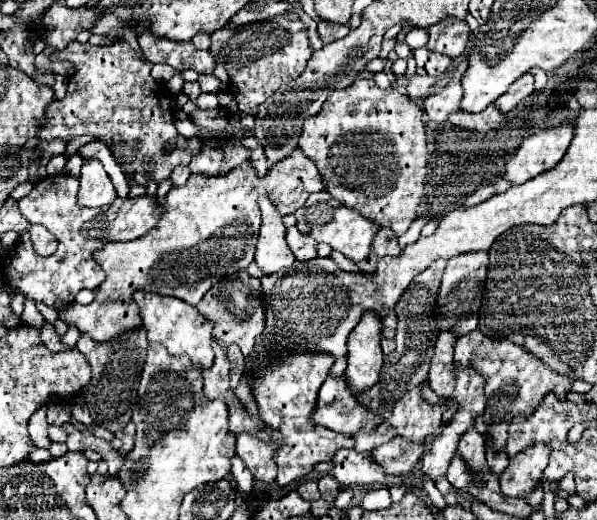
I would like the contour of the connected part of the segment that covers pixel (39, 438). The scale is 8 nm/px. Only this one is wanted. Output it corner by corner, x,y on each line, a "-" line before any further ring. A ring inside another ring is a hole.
53,402
43,404
29,420
29,438
37,448
49,448
49,444
51,444
51,440
47,436
47,422
45,422
45,414
47,414
51,404

